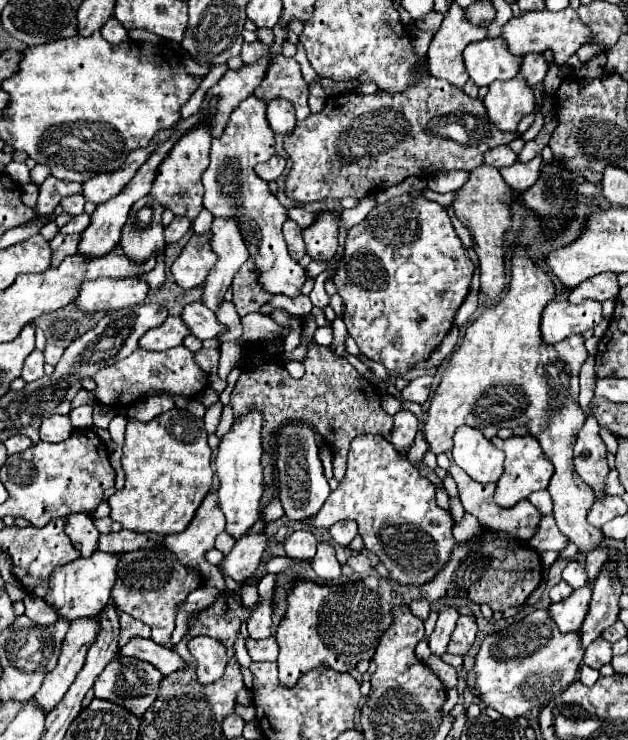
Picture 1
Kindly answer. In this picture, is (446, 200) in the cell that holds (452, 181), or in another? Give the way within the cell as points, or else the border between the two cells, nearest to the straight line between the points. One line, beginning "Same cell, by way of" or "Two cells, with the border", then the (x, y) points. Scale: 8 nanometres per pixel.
Two cells, with the border (427, 188), (442, 194), (448, 192), (456, 192)

